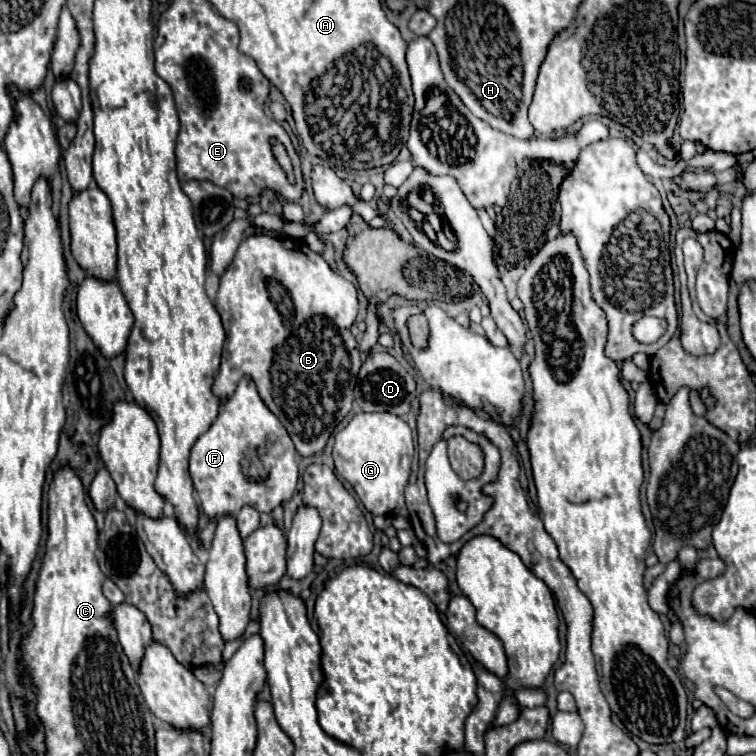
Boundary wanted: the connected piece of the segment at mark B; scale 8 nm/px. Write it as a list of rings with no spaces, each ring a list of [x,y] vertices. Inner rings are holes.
[[[252,235],[240,243],[232,263],[220,277],[216,309],[226,331],[222,363],[214,381],[216,397],[232,395],[240,377],[250,375],[262,401],[288,429],[296,451],[304,457],[322,453],[334,427],[352,409],[352,391],[362,365],[358,343],[350,331],[358,313],[356,287],[334,273],[322,255],[308,249],[302,239]]]

